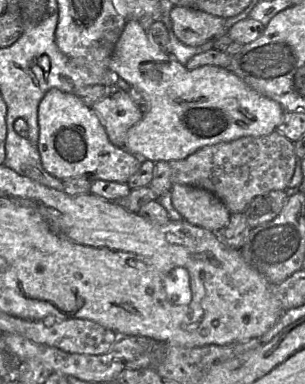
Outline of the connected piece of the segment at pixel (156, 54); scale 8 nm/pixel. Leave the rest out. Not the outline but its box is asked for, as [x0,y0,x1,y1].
[109,20,285,162]

